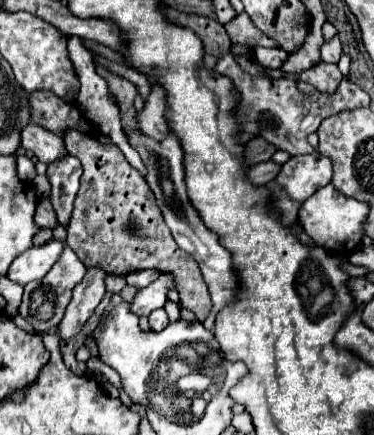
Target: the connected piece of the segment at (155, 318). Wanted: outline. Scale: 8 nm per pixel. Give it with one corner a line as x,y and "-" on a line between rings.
160,308
160,310
154,310
154,312
150,312
150,316
148,316
148,320
150,320
150,328
152,330
162,330
162,328
166,328
168,326
168,316
166,316
166,312

